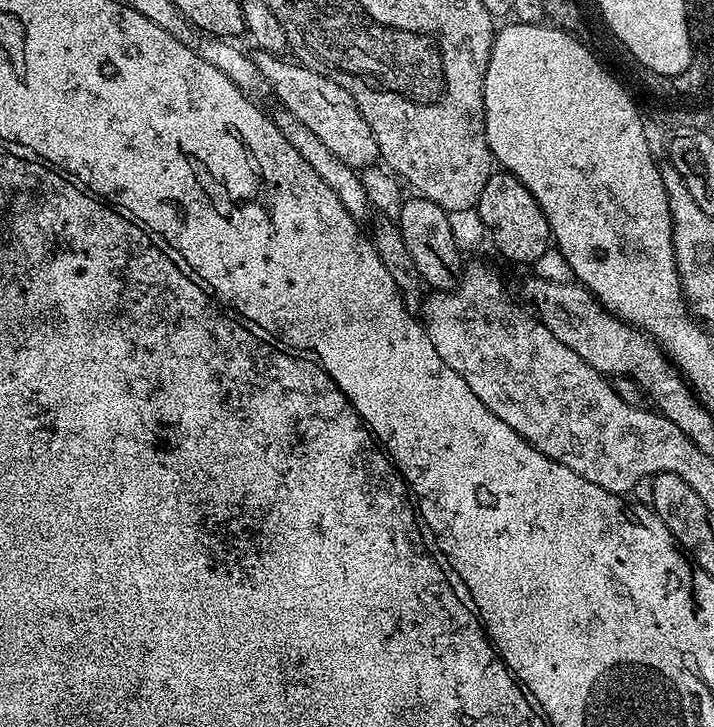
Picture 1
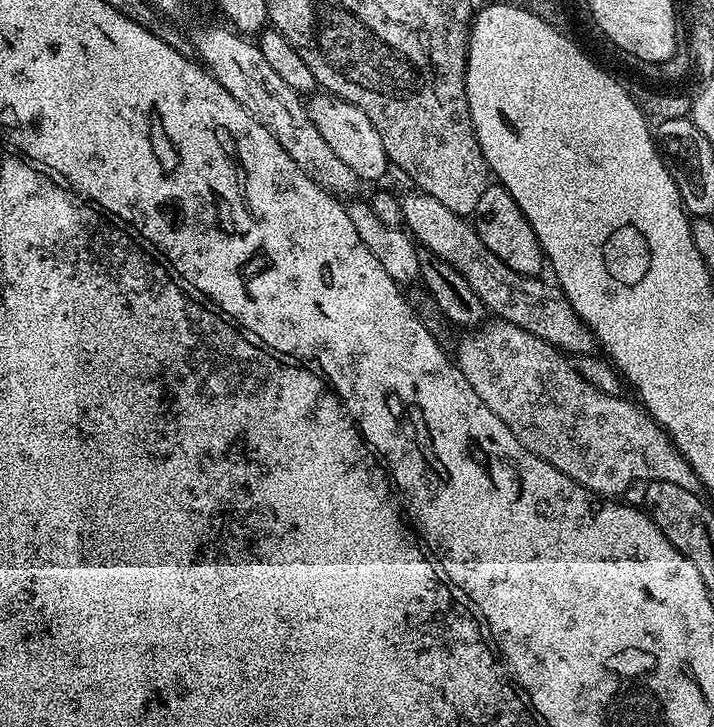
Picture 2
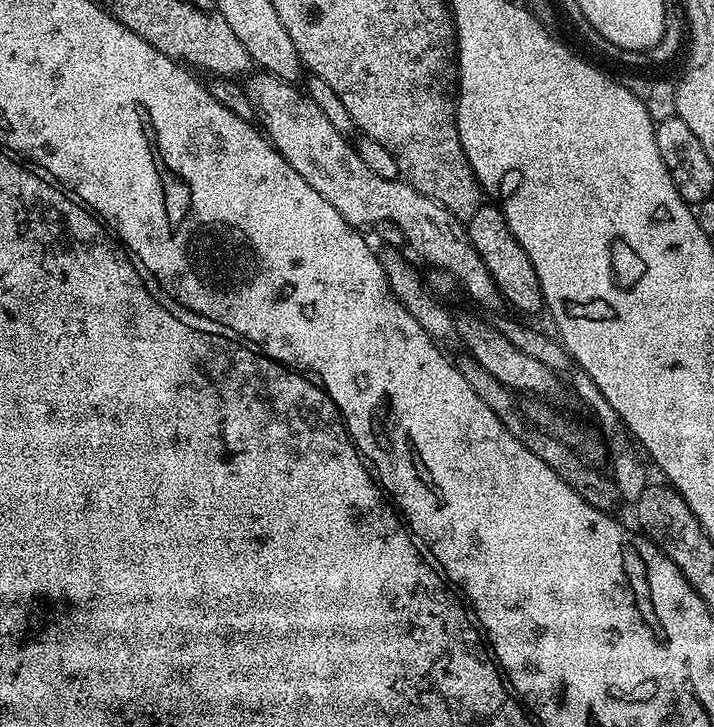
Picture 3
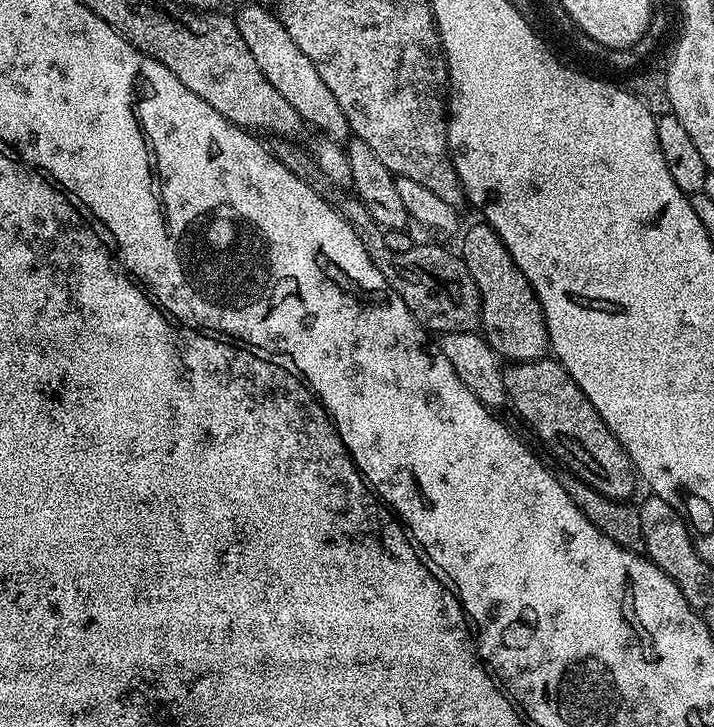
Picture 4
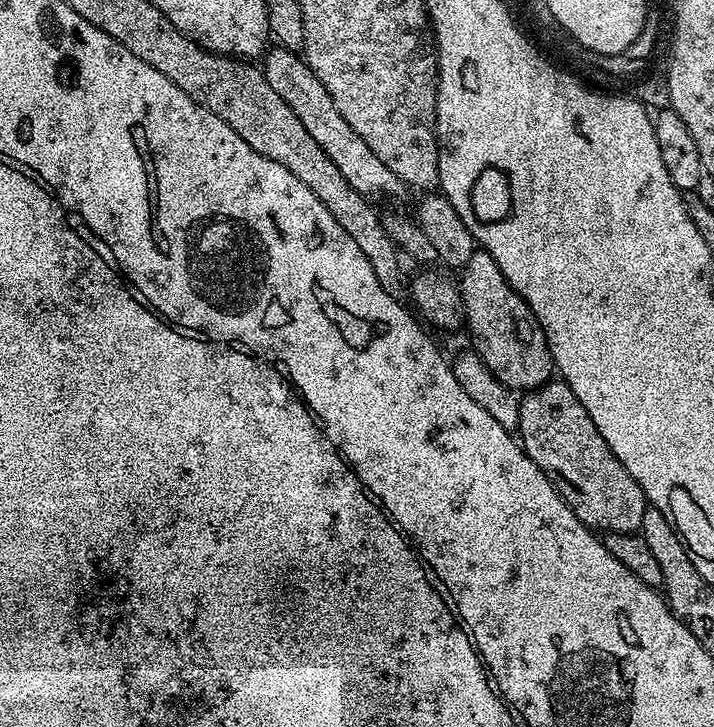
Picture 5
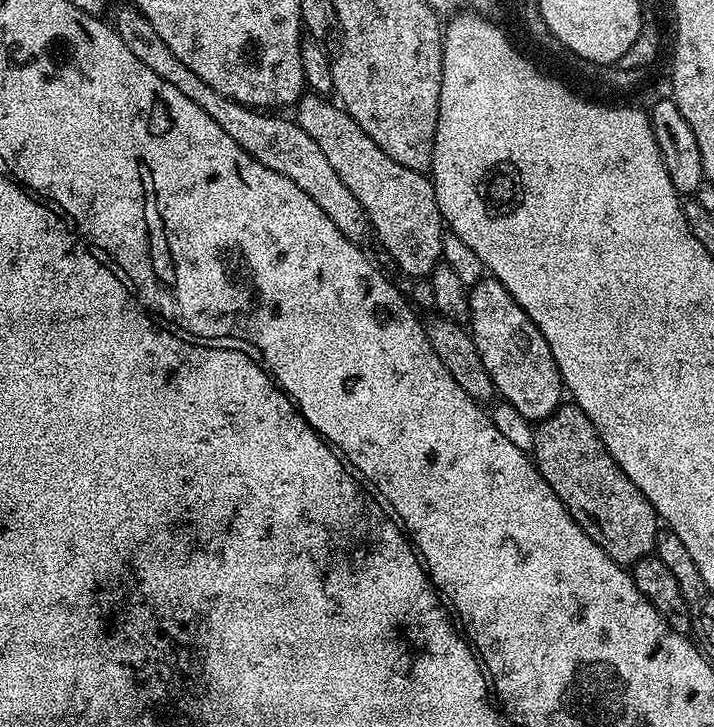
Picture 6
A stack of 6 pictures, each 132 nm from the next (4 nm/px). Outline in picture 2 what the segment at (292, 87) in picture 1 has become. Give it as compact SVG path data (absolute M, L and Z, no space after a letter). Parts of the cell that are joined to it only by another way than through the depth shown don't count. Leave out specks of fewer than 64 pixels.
M320 90L307 97L306 107L310 122L318 126L318 134L322 134L326 146L330 146L330 150L334 150L334 154L338 154L338 158L342 158L342 162L346 162L346 166L350 166L350 170L358 174L361 182L380 180L387 174L390 161L386 146L382 146L382 137L378 135L378 130L374 130L374 122L370 122L370 118L366 118L366 114L358 110L358 106L332 95L331 92Z

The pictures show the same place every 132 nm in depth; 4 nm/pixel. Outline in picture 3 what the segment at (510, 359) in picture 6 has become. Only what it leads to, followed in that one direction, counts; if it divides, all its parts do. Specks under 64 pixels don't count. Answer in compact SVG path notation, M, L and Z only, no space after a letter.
M481 203L480 209L466 221L466 227L470 242L474 242L474 250L478 250L482 262L486 262L486 268L496 279L501 297L507 303L509 300L520 312L541 311L544 308L544 295L538 282L538 274L534 274L534 266L530 258L526 258L526 250L518 246L518 238L514 238L514 234L510 232L502 210L495 203Z

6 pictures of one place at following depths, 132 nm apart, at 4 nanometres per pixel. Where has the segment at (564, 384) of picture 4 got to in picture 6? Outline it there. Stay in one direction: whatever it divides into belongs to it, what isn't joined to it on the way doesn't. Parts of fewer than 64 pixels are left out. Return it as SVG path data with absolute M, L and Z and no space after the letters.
M561 403L552 416L548 416L535 425L531 455L534 457L536 469L540 471L544 481L552 487L554 494L558 494L562 506L566 506L566 510L572 515L576 525L595 544L602 546L602 550L606 550L606 554L615 564L631 566L643 556L653 555L658 531L656 511L652 509L650 502L642 494L642 490L638 490L638 486L634 486L634 482L626 478L618 462L614 462L598 430L594 430L594 422L586 418L586 414L577 404Z

